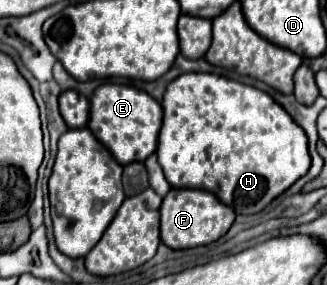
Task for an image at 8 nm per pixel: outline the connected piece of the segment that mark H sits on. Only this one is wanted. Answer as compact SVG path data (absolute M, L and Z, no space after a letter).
M188 72L166 86L162 108L164 122L156 156L160 158L160 166L164 166L170 186L208 190L226 206L234 208L236 214L256 214L264 210L310 168L308 138L304 130L292 122L290 114L282 110L280 104L254 86L246 86L216 74Z

